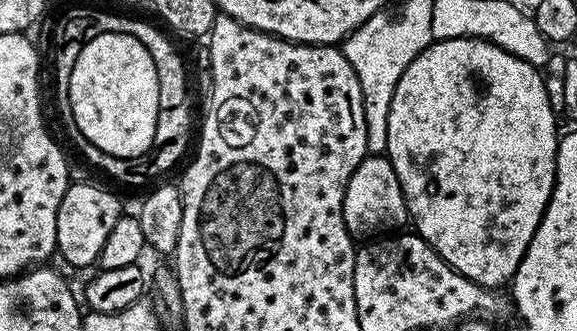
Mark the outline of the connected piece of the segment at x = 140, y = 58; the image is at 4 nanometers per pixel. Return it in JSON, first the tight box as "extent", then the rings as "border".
{"extent":[66,33,160,158],"border":[[[103,33],[91,42],[83,43],[73,65],[72,74],[69,75],[66,104],[81,135],[101,151],[117,157],[142,158],[153,143],[160,111],[157,99],[157,67],[153,67],[149,51],[145,51],[142,43],[128,33]]]}

